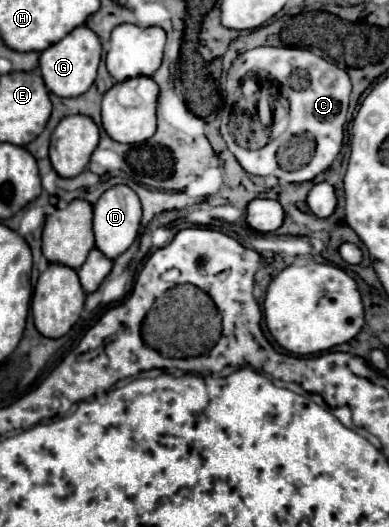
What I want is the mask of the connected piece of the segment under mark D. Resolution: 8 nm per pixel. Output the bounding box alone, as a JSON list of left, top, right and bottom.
[94,184,142,258]

